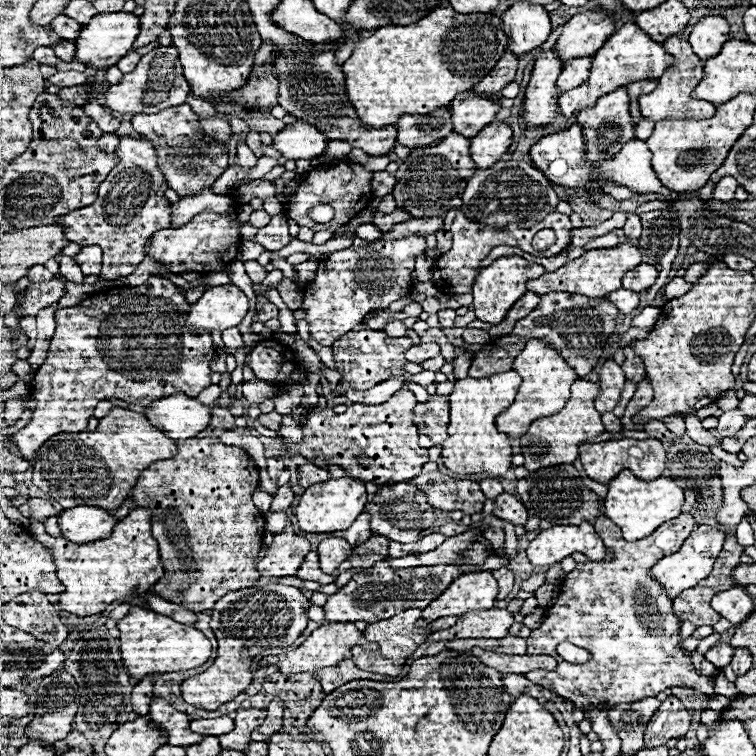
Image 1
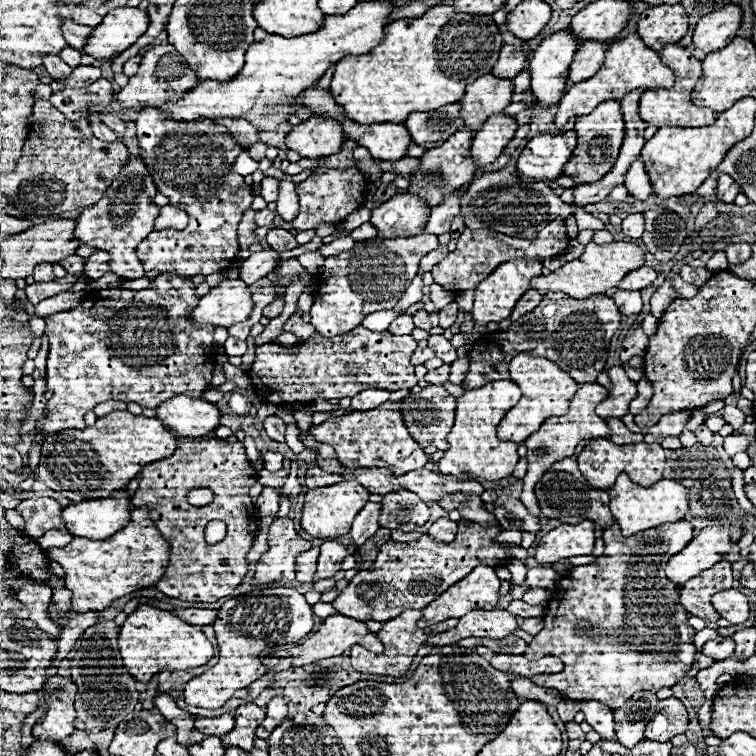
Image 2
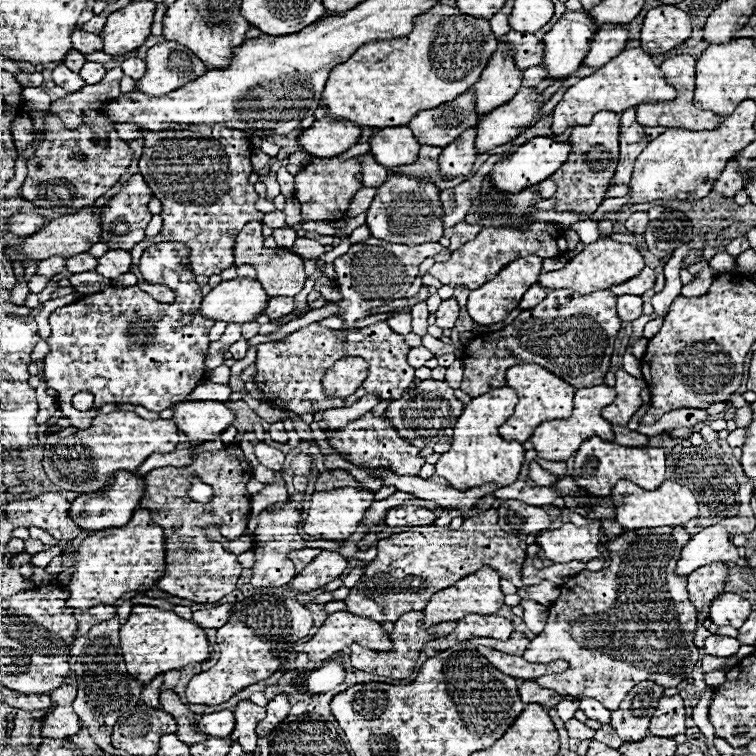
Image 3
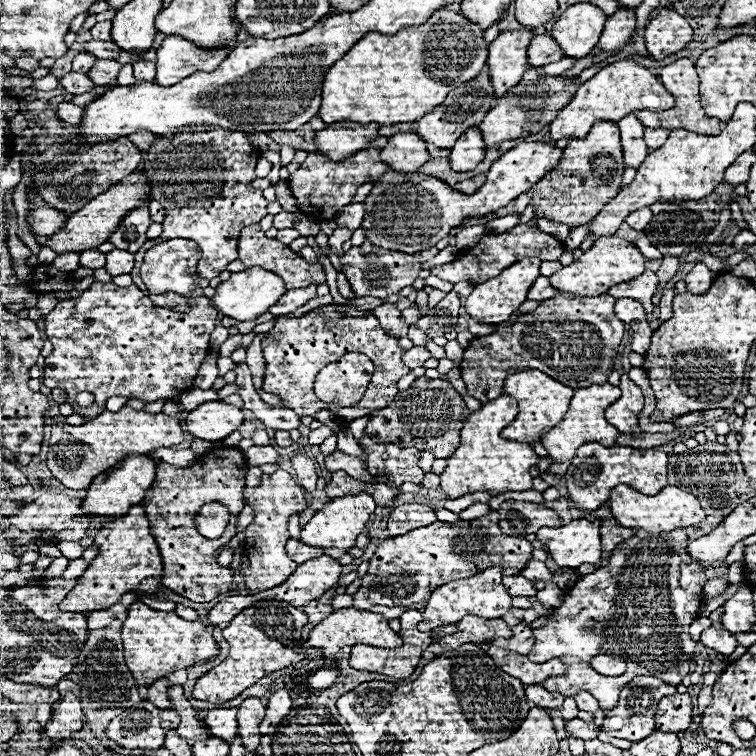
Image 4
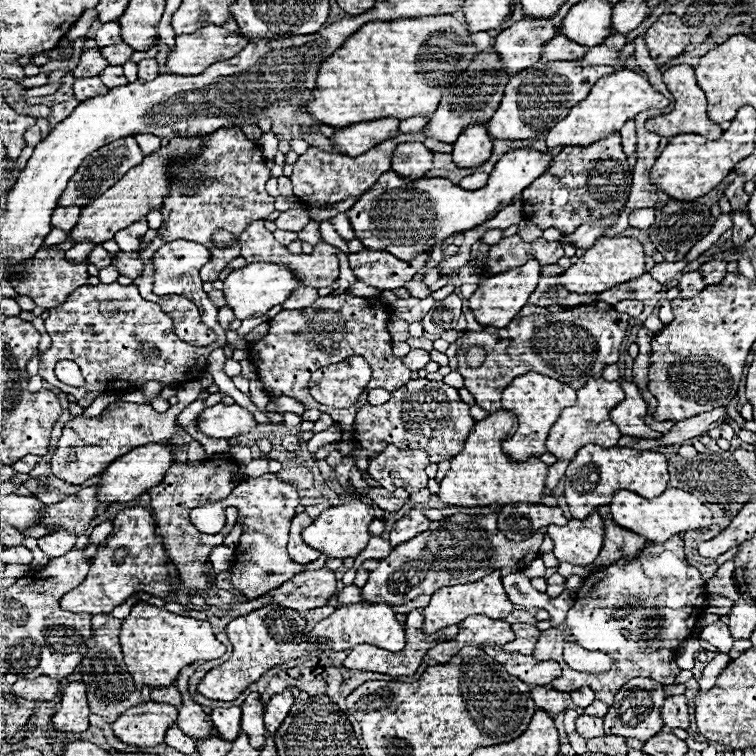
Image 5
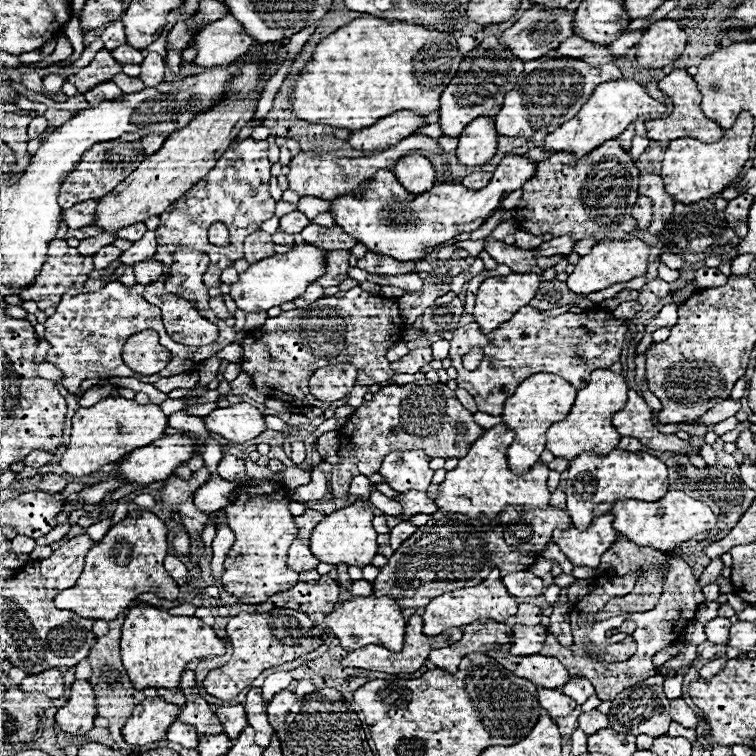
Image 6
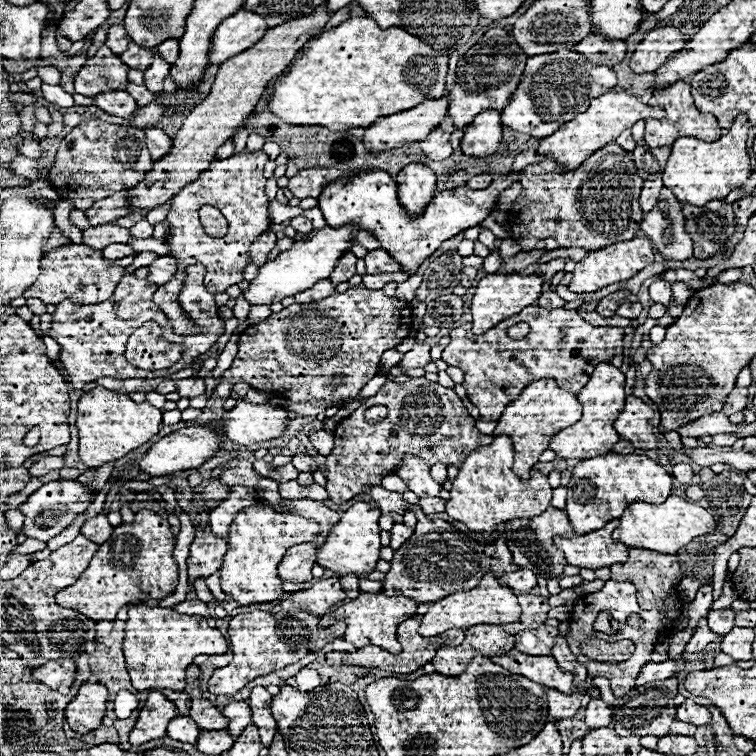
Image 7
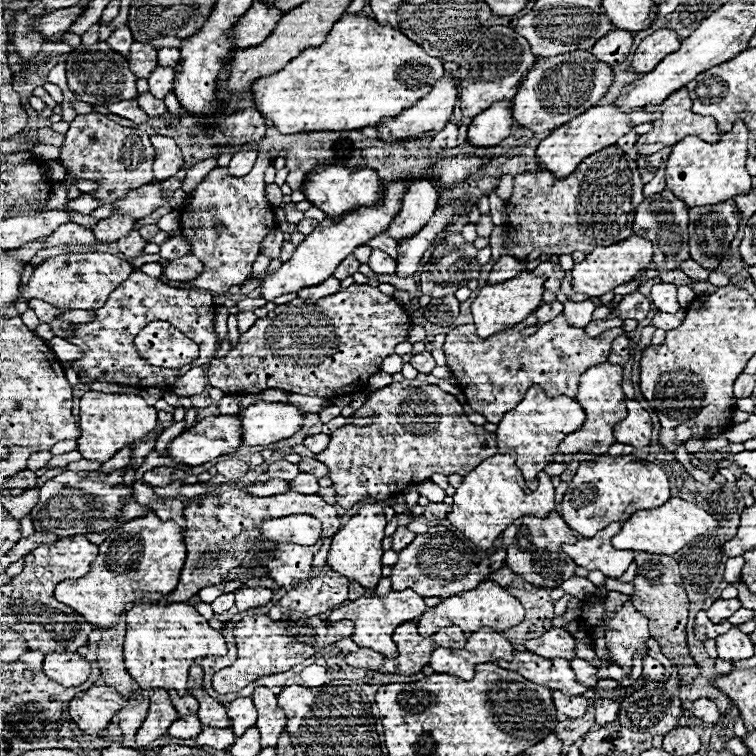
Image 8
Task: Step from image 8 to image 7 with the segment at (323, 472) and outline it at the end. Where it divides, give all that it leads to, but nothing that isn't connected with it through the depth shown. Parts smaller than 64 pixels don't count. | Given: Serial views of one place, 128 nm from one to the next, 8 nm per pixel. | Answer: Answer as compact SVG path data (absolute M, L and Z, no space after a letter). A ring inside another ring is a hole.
M294 454L292 456L292 464L300 472L314 472L314 470L318 470L318 464L308 454Z

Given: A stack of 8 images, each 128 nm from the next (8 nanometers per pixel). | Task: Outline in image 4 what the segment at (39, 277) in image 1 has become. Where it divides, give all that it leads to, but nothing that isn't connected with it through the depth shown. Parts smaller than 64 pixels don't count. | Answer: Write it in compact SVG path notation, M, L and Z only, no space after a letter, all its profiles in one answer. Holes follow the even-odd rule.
M70 252L70 254L58 254L50 262L50 266L54 266L56 270L62 270L62 272L74 272L78 268L78 260L80 260L80 256L74 254L74 252Z

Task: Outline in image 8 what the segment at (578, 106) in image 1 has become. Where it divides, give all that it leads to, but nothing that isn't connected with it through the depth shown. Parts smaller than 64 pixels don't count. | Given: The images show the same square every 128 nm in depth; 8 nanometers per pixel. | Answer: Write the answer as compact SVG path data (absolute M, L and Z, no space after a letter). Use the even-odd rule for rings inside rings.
M614 104L592 106L586 112L582 112L580 116L572 118L570 122L562 124L560 128L556 128L548 138L544 138L538 144L538 148L536 148L536 156L540 158L538 164L548 168L550 172L554 172L558 178L566 178L566 176L570 176L576 170L576 166L584 158L592 156L594 152L598 152L598 150L602 150L606 146L614 146L618 142L618 138L628 134L636 124L654 122L654 120L658 120L658 112L646 112L646 110L622 112Z

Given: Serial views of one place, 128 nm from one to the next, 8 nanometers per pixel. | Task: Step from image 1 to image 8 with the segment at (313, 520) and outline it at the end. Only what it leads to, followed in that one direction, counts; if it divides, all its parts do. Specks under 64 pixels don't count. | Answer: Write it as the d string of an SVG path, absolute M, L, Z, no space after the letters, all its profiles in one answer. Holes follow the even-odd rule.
M384 502L364 504L358 510L358 514L354 514L348 520L348 524L336 532L328 550L328 558L326 558L332 570L340 572L342 576L350 580L356 580L366 590L374 590L374 582L382 578L382 554L384 554L382 540L384 540L384 526L386 526L384 506L386 506Z

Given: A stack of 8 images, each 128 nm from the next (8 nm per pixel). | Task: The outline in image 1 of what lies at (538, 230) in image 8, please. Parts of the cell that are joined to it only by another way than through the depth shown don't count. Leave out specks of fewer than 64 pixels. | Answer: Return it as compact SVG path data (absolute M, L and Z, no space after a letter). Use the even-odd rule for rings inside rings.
M620 86L614 92L600 96L594 108L584 108L578 114L578 122L582 124L584 138L588 142L588 158L590 162L598 162L602 158L612 158L630 138L634 138L634 124L630 116L630 98L626 86Z

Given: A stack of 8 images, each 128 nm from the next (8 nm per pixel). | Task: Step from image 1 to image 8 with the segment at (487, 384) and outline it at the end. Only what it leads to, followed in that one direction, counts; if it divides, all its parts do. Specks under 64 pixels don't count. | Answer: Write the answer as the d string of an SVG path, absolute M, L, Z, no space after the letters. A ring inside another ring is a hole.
M494 454L486 458L464 476L462 484L456 488L452 496L454 498L452 512L446 518L480 548L490 548L494 540L504 532L504 528L516 518L522 518L522 516L544 518L548 512L556 508L554 486L550 482L550 476L540 472L542 478L538 478L538 486L530 490L524 484L524 478L520 470L514 466L514 462L516 462L514 454Z

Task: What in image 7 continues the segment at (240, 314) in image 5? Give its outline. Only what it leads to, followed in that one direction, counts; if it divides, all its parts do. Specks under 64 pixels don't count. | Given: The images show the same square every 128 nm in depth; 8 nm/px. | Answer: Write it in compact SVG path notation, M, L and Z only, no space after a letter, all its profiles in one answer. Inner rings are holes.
M326 226L322 230L312 230L312 234L306 240L294 242L294 246L286 252L280 252L276 260L268 260L258 268L258 276L250 280L250 286L242 290L242 296L252 306L270 306L274 302L282 302L288 296L296 296L298 292L310 290L316 282L328 278L342 254L350 250L352 234L358 232L356 226L342 226L338 230Z

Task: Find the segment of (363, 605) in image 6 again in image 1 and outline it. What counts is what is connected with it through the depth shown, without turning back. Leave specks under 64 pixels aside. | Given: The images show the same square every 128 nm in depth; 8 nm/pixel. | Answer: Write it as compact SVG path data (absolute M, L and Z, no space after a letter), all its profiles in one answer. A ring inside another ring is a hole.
M334 622L334 624L322 624L318 630L314 630L306 642L290 652L286 652L284 658L277 658L273 656L264 657L260 661L260 666L274 665L280 672L284 674L300 674L300 672L314 672L320 668L328 668L328 666L336 666L338 662L344 660L346 650L350 650L352 646L362 646L366 650L376 650L378 644L374 642L364 642L362 632L350 624L350 622Z

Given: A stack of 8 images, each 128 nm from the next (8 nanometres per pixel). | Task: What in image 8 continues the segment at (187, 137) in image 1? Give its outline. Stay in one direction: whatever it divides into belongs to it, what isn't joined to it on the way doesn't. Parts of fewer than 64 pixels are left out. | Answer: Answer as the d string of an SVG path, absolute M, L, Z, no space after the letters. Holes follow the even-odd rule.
M260 152L254 168L246 176L230 176L228 168L214 168L192 192L188 206L182 210L182 238L190 242L190 254L202 262L202 272L190 280L194 288L214 294L228 292L250 278L252 262L260 254L258 246L270 230L274 230L274 212L264 196L264 170L270 166L266 152ZM220 220L228 226L228 234L214 234L210 222Z

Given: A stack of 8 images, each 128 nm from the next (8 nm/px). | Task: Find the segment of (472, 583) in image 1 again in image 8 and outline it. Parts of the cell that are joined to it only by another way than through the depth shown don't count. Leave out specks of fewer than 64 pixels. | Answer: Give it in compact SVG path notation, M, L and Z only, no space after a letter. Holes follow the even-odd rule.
M484 580L474 590L444 598L438 606L428 608L418 620L418 632L422 636L432 636L446 626L460 626L464 632L478 632L480 628L488 626L488 628L502 632L510 626L518 626L518 622L522 622L522 618L524 618L522 604L512 594L508 594L504 588L494 584L492 580Z

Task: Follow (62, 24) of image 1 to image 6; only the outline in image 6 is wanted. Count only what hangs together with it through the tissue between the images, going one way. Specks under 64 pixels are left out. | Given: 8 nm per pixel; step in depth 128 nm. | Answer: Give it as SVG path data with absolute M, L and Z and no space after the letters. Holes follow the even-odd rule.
M128 44L114 48L114 50L112 50L112 56L114 56L114 60L120 62L120 64L140 64L142 58L144 58L140 50L136 50L136 48L128 46Z

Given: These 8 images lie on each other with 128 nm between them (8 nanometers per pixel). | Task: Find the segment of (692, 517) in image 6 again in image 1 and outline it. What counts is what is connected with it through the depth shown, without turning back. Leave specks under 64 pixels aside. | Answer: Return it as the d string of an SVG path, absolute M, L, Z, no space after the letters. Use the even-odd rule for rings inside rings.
M622 470L616 478L608 482L608 494L604 498L604 514L620 526L624 540L636 542L652 534L660 524L676 518L682 512L684 504L684 490L676 486L672 478L654 478L654 480L640 480L630 470Z

